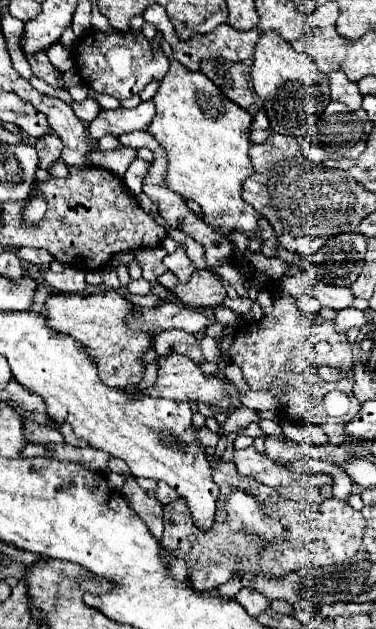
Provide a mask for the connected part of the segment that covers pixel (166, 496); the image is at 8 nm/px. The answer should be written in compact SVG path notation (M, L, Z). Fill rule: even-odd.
M160 483L158 489L156 489L156 499L158 499L162 505L168 505L170 501L176 501L176 499L178 499L178 493L176 493L172 487L168 487L166 483Z

